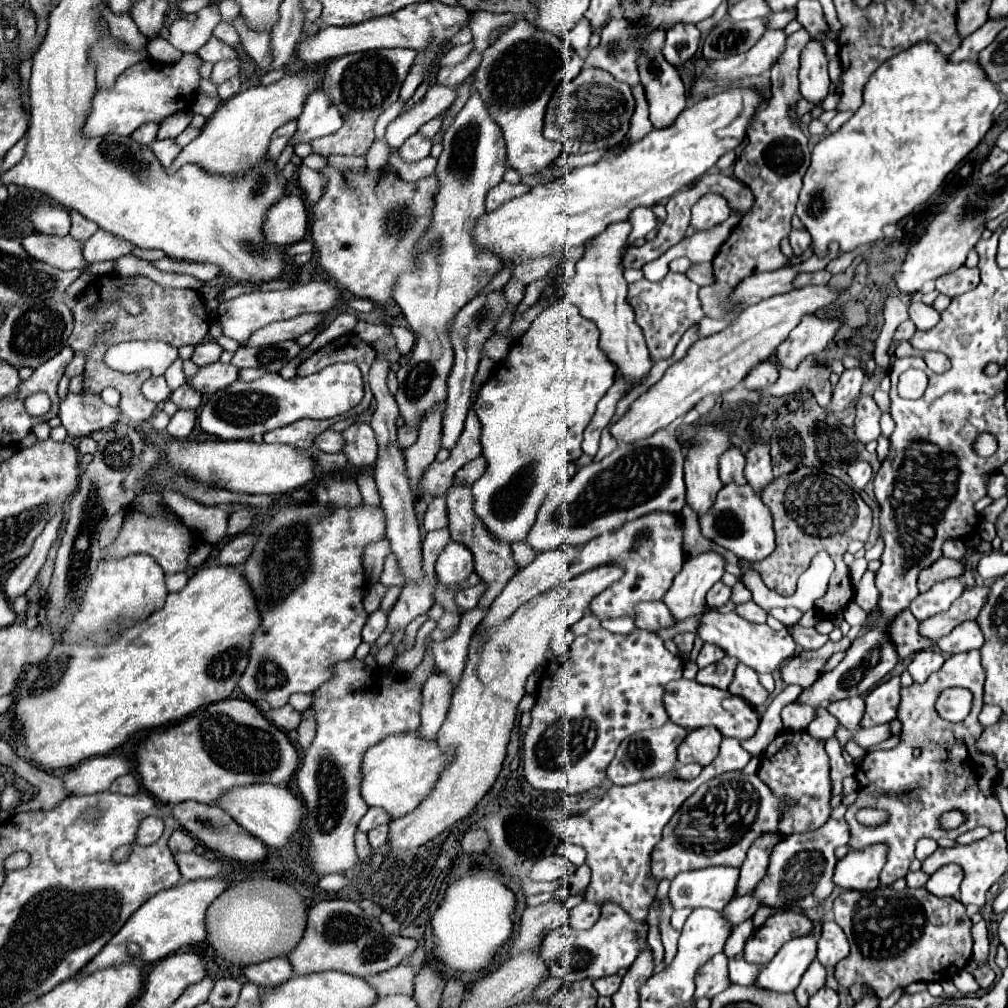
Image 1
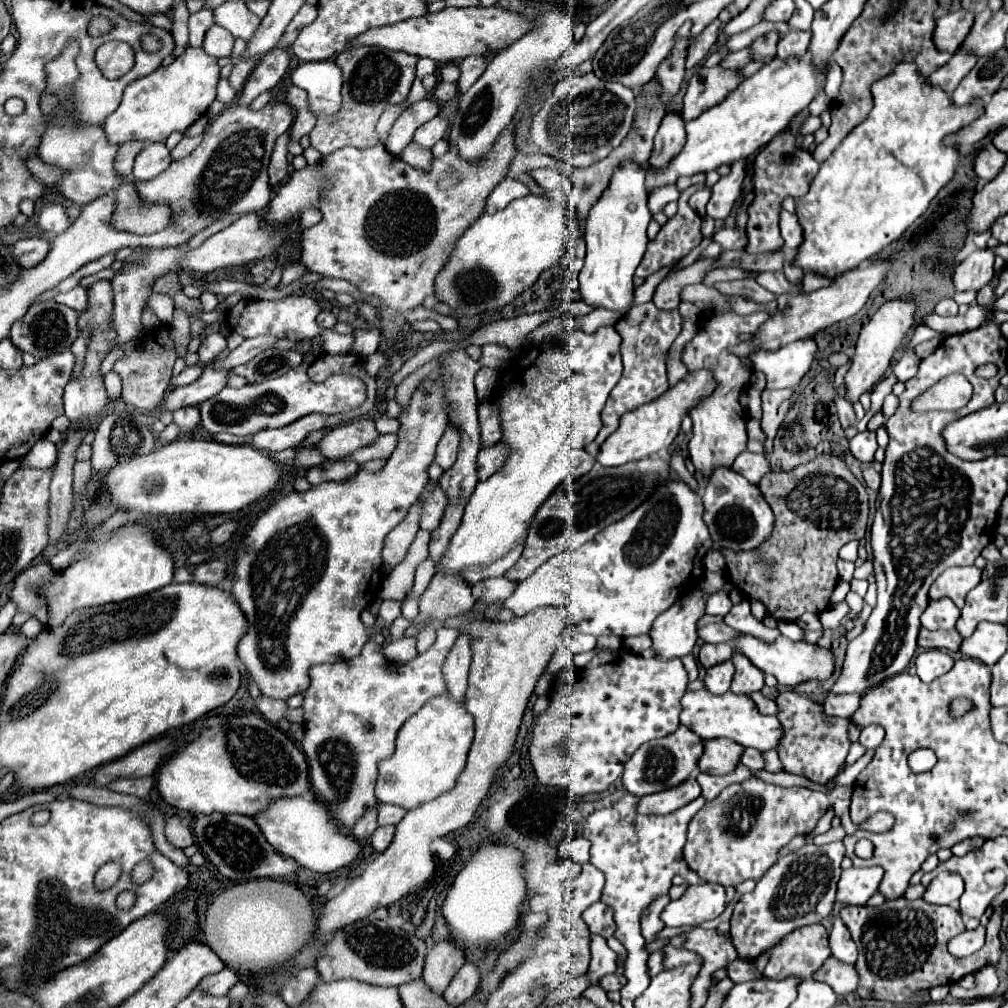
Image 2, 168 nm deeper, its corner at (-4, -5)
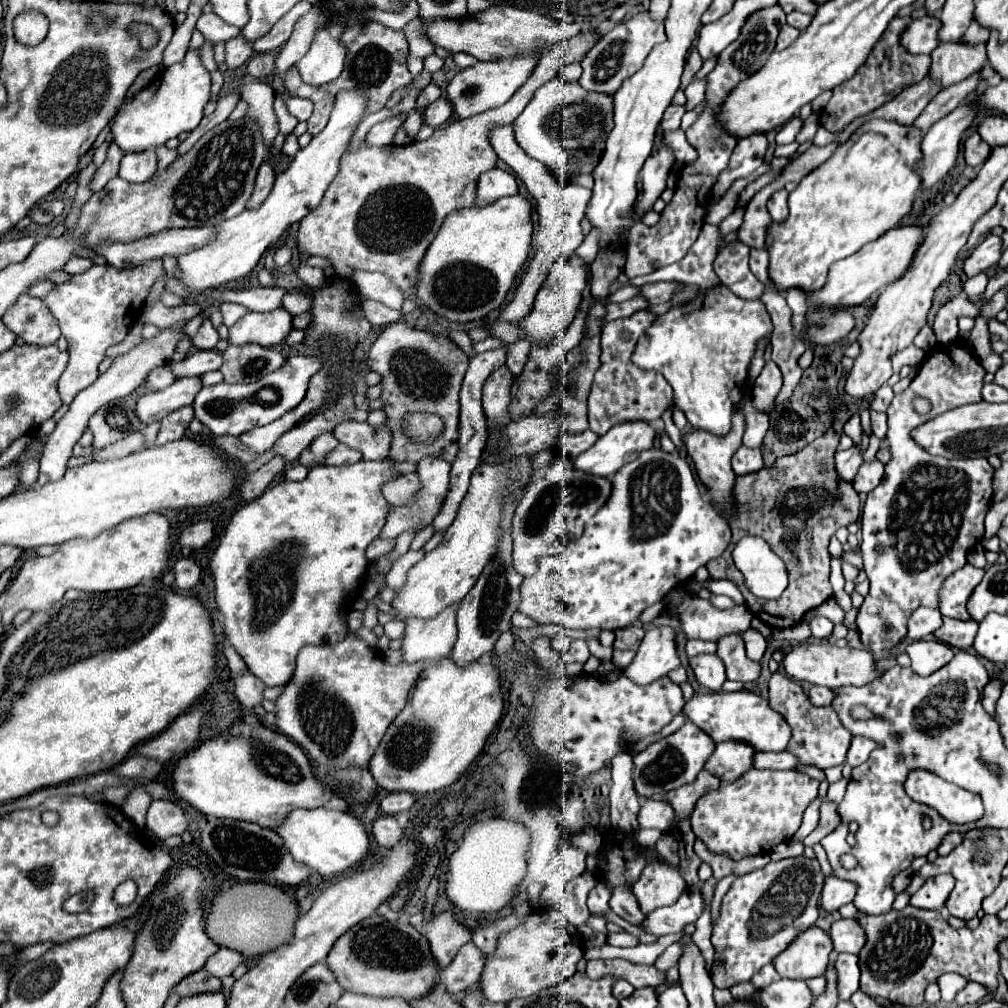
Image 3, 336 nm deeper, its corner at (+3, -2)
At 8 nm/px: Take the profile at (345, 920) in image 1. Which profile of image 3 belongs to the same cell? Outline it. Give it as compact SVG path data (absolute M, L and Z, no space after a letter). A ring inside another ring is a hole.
M373 915L341 935L327 957L327 965L333 969L343 989L351 993L371 997L401 997L405 1001L429 995L437 985L439 973L437 961L429 949L429 941L419 931L409 923L403 923L403 931L399 931L395 923L381 915Z

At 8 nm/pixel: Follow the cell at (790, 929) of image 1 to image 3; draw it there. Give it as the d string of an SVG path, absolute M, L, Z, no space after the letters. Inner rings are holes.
M811 927L777 961L773 961L775 969L781 973L781 977L789 979L809 979L825 975L827 969L827 957L833 949L829 933L825 933L819 927Z

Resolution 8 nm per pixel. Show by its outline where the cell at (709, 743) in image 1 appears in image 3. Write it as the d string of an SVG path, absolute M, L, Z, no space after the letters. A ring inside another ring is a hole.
M723 741L715 747L713 757L709 757L705 769L723 781L735 781L749 769L753 769L755 749L741 741Z

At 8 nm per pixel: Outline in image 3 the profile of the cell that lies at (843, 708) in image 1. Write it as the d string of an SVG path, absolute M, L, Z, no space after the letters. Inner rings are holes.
M811 687L809 699L813 705L831 705L833 701L833 691L829 687Z

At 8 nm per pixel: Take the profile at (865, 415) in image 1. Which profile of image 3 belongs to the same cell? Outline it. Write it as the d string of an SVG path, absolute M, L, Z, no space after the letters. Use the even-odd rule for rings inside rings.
M853 445L847 451L835 453L835 471L841 481L853 483L861 463L863 463L863 455L861 455L861 449L857 449L857 445Z

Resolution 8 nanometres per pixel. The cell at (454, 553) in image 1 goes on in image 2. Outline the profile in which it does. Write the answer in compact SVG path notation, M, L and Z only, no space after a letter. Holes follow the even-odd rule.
M438 570L430 586L420 596L420 614L416 620L444 620L458 616L474 606L468 582L460 574Z

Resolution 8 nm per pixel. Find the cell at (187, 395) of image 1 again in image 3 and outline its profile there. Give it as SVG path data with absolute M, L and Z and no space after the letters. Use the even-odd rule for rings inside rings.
M181 407L173 413L169 413L163 421L161 421L161 429L157 435L157 445L165 445L169 441L177 441L185 435L189 421L193 419L193 407Z

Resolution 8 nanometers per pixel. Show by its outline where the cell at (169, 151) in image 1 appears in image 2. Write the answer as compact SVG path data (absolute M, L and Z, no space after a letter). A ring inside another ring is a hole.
M164 142L148 144L148 146L136 156L132 176L134 176L136 180L140 180L140 182L152 180L152 178L156 178L160 172L164 172L164 170L170 166L170 162L172 162L170 150L166 148Z

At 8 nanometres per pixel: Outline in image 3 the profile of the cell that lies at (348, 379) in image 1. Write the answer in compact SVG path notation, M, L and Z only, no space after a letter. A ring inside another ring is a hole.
M295 355L295 357L289 357L281 369L269 373L267 377L263 377L257 383L251 383L251 385L219 383L219 385L203 387L193 401L195 417L205 427L209 427L213 431L213 435L235 435L237 437L253 427L271 423L271 421L279 419L281 415L285 415L287 411L291 411L293 407L297 407L307 393L309 379L319 369L321 369L319 357Z

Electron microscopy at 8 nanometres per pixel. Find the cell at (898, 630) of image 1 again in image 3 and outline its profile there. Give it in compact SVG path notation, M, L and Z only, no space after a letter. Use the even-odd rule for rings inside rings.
M943 617L943 625L933 635L939 641L943 641L955 649L967 651L969 647L973 647L977 629L979 629L979 623L975 623L975 621L959 621L953 617Z

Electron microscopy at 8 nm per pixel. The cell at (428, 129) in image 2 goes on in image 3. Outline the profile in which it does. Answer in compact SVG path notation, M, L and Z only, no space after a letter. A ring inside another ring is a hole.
M439 97L437 101L433 101L427 109L425 109L425 123L431 127L439 127L443 125L453 113L453 105L449 99Z

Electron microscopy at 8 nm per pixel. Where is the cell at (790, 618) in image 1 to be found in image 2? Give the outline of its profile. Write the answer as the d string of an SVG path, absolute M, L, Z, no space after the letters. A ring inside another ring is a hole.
M802 614L798 620L796 620L796 624L800 626L800 628L804 628L804 630L822 630L822 626L820 626L820 622L818 622L818 616L816 614Z

